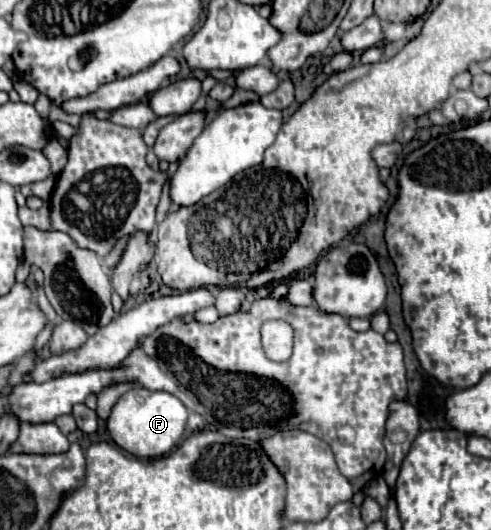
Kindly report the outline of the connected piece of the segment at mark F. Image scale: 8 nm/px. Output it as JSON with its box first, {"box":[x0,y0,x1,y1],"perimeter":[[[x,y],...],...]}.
{"box":[108,387,188,459],"perimeter":[[[134,387],[128,393],[124,393],[114,405],[108,419],[108,431],[112,439],[134,457],[140,459],[162,457],[170,453],[182,439],[186,429],[186,419],[188,419],[188,409],[182,405],[178,397],[166,391],[150,391],[144,387]]]}

